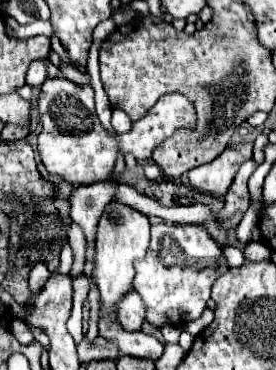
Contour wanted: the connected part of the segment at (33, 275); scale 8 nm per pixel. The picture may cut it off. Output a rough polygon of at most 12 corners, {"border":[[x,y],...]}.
{"border":[[36,262],[30,270],[30,290],[38,292],[48,280],[44,262]]}

